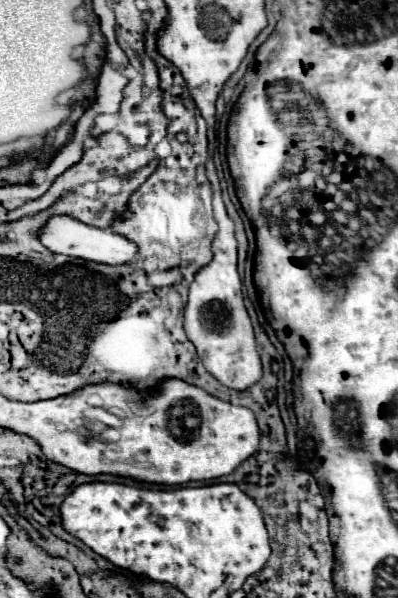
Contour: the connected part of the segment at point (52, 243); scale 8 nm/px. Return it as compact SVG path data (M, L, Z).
M66 215L52 217L48 221L48 225L42 229L40 241L54 253L80 257L80 259L94 261L94 263L104 263L104 265L126 265L126 263L132 263L132 259L138 255L138 245L134 241L122 237L120 233L116 233L112 229L90 227L86 223L78 223L76 219L70 219Z

